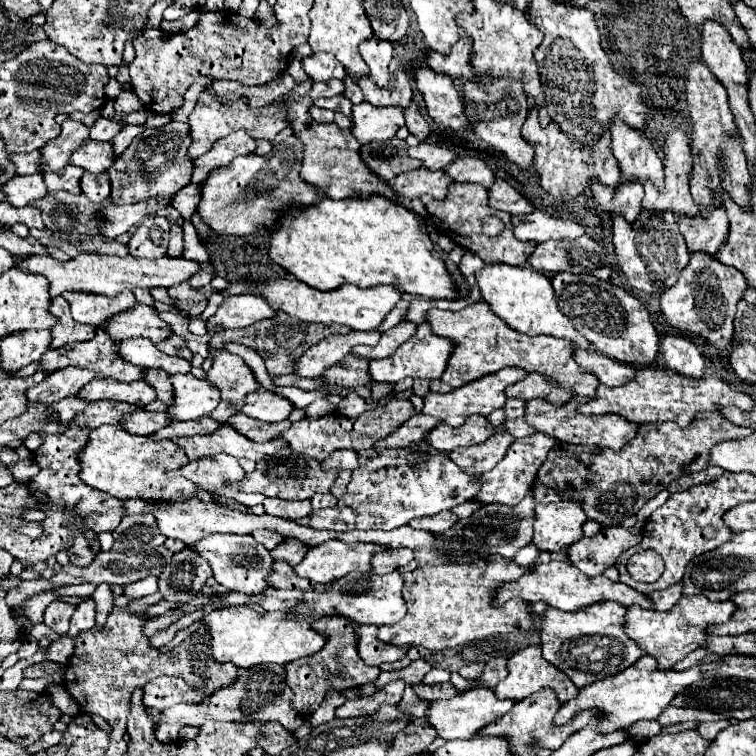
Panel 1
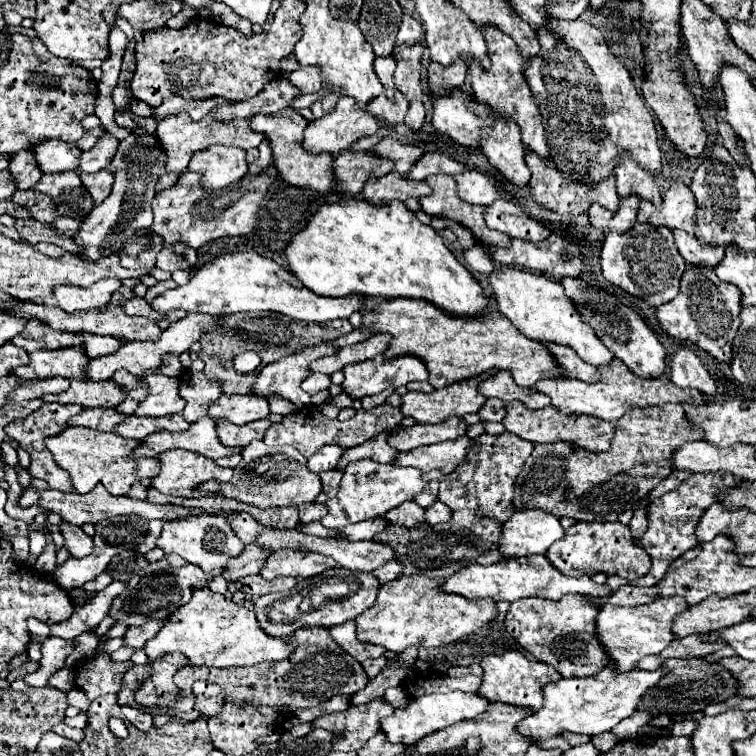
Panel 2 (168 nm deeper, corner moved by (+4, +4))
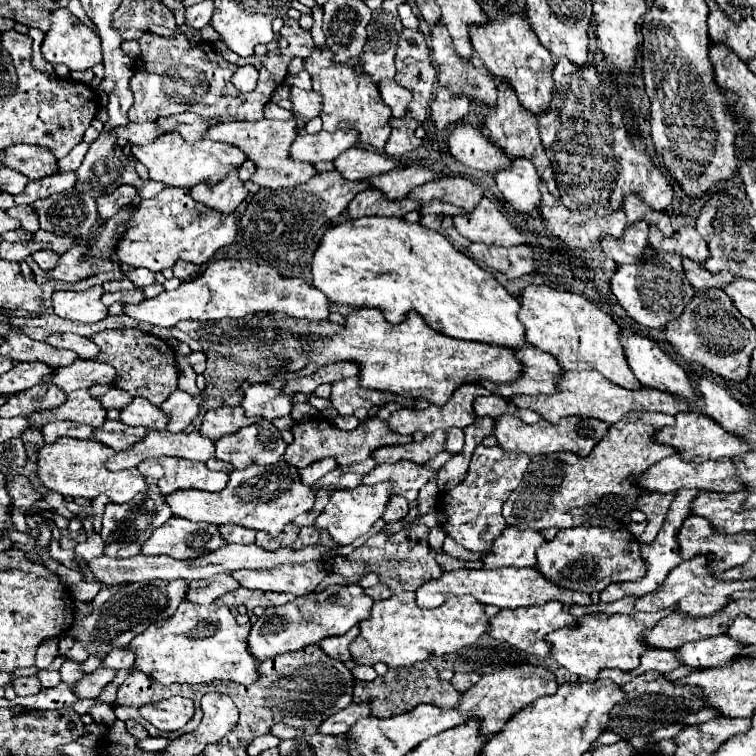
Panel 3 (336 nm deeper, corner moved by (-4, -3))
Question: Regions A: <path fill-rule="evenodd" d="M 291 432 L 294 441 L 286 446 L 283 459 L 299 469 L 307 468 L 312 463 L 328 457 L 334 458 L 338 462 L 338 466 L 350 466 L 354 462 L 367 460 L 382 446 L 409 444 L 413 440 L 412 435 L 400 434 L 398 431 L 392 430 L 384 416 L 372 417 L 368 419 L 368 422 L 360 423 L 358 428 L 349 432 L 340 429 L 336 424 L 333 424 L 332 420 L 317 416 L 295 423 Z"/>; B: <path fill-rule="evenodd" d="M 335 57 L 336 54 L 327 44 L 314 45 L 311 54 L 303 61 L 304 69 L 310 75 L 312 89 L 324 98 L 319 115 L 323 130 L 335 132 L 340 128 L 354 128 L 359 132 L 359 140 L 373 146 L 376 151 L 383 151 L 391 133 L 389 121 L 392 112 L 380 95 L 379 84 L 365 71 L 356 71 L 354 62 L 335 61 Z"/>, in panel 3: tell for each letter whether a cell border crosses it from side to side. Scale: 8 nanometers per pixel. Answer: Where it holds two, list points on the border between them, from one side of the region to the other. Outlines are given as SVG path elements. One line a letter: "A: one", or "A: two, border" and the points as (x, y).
A: one
B: one

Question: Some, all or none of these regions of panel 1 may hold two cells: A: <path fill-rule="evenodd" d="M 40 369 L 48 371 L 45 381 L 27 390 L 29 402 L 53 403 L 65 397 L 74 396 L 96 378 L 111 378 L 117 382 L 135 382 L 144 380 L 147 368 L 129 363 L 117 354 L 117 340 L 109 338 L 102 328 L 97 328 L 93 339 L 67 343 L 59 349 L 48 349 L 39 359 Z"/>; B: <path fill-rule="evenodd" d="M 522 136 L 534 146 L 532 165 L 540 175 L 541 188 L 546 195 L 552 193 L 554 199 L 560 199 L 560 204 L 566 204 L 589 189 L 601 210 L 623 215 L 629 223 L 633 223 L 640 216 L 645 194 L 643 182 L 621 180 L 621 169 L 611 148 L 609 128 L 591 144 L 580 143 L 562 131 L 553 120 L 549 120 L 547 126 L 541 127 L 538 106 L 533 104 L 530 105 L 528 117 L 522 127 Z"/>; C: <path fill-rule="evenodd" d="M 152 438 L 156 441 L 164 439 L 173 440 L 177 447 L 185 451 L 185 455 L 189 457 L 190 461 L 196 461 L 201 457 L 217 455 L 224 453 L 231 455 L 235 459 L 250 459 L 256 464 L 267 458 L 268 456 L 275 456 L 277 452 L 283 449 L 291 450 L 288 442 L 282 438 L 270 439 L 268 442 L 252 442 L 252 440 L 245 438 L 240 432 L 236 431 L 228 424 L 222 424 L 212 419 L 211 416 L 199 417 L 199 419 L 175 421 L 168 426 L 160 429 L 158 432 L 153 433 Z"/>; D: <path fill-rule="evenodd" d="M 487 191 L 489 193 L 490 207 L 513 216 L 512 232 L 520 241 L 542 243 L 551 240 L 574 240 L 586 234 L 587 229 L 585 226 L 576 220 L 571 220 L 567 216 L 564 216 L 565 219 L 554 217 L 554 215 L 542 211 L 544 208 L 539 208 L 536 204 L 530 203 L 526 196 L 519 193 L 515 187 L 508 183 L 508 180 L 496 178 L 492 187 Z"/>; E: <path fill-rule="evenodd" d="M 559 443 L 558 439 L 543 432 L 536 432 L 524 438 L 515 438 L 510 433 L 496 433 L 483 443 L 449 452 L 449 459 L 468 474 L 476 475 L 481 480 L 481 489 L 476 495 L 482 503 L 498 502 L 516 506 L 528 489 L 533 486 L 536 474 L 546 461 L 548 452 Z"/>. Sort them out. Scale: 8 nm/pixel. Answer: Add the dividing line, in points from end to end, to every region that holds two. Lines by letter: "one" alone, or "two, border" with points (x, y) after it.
A: two, border (49, 373), (53, 370), (73, 365), (93, 370), (99, 377)
B: two, border (622, 181), (613, 188), (595, 179), (588, 188)
C: two, border (223, 424), (209, 434), (182, 435), (177, 436), (173, 440)
D: two, border (539, 208), (528, 214), (515, 214), (513, 216)
E: two, border (516, 438), (508, 447), (504, 456), (491, 469), (477, 476)

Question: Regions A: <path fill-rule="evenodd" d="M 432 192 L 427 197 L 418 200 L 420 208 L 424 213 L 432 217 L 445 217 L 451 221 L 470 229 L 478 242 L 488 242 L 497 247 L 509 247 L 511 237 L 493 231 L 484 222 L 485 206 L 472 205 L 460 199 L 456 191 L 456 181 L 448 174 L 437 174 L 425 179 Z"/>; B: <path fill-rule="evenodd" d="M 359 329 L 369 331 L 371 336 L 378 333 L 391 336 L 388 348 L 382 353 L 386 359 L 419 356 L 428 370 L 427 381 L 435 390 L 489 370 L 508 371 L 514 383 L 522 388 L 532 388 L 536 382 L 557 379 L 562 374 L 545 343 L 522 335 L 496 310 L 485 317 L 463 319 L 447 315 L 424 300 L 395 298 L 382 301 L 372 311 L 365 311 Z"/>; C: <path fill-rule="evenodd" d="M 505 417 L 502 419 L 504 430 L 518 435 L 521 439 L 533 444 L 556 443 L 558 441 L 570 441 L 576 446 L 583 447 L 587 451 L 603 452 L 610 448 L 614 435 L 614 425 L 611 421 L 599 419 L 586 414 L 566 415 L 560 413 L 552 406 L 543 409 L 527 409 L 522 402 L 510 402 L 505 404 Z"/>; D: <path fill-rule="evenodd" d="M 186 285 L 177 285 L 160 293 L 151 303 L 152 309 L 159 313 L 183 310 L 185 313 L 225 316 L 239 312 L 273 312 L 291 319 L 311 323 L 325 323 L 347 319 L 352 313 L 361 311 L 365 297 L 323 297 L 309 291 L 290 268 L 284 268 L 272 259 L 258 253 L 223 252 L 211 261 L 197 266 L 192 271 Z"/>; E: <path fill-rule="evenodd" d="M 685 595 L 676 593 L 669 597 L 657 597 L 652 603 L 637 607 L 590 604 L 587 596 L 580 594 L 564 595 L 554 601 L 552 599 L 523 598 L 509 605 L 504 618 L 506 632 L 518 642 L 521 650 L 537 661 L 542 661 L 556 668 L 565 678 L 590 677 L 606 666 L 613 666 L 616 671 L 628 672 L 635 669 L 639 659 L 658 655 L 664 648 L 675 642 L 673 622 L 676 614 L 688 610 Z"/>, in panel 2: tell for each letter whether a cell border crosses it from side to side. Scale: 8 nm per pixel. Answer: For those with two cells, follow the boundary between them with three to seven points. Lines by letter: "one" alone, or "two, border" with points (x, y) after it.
A: one
B: one
C: one
D: one
E: two, border (599, 606), (598, 613), (595, 616), (595, 633), (610, 664)

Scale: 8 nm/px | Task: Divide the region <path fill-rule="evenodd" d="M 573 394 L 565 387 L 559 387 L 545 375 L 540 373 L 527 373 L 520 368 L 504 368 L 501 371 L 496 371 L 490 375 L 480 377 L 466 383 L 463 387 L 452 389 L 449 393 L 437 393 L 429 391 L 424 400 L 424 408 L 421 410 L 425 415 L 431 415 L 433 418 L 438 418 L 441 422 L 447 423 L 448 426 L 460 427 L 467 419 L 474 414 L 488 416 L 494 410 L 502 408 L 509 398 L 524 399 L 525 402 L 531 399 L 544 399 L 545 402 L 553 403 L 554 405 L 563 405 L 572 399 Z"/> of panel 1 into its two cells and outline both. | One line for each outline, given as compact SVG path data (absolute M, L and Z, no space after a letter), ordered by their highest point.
M504 368L501 371L496 371L490 375L480 377L466 383L463 387L452 389L449 393L437 393L435 391L429 391L424 400L424 408L421 410L425 415L431 415L433 418L438 418L441 422L447 423L448 426L460 427L467 419L474 414L488 416L494 410L502 408L506 401L509 399L506 396L506 388L509 385L518 383L523 379L526 379L526 371L520 370L520 368Z
M534 372L529 373L526 379L518 381L506 388L506 396L509 398L524 399L525 402L531 399L544 399L545 402L554 405L563 405L572 399L573 394L565 387L559 387L545 375Z

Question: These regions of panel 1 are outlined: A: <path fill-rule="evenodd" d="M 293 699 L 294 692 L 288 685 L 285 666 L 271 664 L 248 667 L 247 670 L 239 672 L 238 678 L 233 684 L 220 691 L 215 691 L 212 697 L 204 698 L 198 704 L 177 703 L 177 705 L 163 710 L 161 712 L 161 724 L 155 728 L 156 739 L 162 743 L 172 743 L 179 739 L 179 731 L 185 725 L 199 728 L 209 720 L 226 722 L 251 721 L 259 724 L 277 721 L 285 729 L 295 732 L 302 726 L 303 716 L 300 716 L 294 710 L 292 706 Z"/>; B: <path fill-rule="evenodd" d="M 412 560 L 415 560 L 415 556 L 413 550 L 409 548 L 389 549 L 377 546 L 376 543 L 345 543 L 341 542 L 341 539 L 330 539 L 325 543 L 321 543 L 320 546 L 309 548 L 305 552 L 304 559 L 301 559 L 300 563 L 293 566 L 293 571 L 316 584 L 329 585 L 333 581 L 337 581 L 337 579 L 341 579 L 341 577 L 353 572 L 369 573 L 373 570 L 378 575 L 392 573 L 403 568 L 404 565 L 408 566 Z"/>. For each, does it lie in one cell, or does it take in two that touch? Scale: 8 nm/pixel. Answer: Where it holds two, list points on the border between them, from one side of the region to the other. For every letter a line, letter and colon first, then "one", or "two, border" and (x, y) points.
A: one
B: two, border (387, 548), (377, 552), (371, 558), (371, 569)

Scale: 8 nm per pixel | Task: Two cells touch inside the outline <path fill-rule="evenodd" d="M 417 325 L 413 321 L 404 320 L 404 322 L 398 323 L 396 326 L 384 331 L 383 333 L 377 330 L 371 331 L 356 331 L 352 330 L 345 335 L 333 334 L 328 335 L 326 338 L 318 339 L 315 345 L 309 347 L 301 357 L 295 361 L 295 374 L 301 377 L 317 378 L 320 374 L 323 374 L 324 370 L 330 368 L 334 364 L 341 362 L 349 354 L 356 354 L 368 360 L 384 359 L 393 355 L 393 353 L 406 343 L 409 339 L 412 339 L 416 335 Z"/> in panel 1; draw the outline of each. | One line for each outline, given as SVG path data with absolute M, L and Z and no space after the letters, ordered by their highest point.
M406 319L404 322L400 322L391 329L388 329L388 331L384 331L377 345L357 345L352 349L351 354L356 354L368 360L387 358L393 355L400 345L412 339L416 335L416 330L417 325L413 321Z
M352 330L345 335L333 334L318 339L295 361L295 374L301 377L317 378L324 370L341 362L351 354L357 345L375 346L382 332L377 330Z

